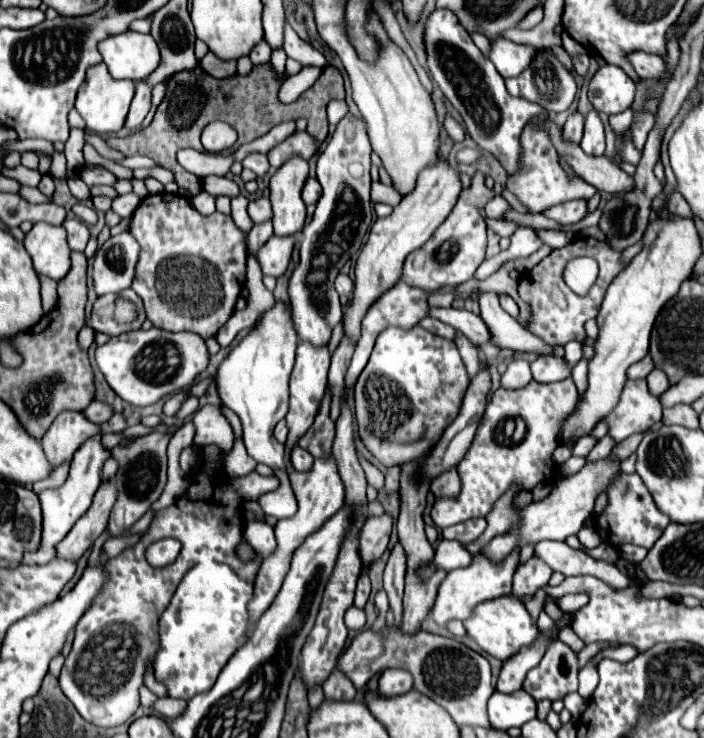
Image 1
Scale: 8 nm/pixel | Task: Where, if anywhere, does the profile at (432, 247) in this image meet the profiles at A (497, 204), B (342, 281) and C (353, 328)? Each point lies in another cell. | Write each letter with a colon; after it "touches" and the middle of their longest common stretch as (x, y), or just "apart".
A: touches (486, 202)
B: apart
C: touches (430, 236)

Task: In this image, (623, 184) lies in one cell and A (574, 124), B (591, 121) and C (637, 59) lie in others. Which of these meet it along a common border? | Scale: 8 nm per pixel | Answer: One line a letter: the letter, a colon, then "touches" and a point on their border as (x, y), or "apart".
A: touches (566, 140)
B: touches (589, 153)
C: apart

